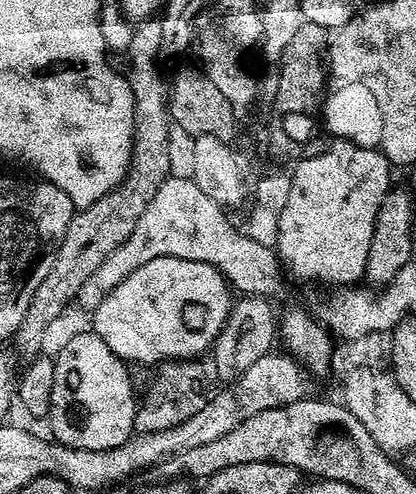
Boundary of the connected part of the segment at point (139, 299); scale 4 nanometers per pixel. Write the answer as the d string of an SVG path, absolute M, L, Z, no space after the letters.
M157 258L121 280L93 311L93 333L128 364L198 359L214 347L233 305L233 290L222 270L209 263Z

